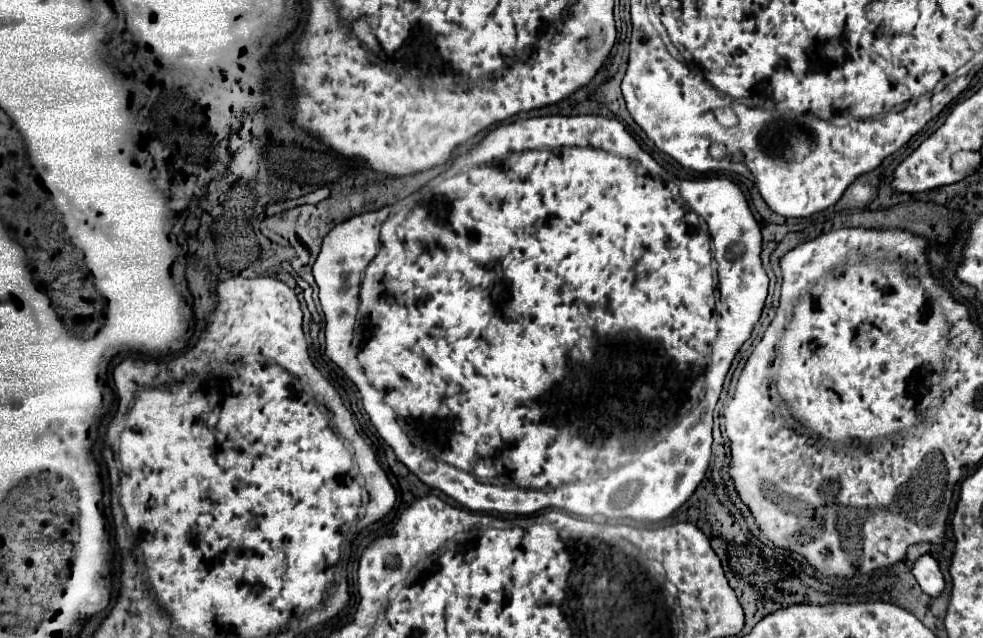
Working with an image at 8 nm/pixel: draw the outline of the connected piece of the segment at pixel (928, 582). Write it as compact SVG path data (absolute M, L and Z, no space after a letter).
M922 556L914 564L912 574L916 576L918 584L922 586L922 590L928 596L936 598L936 596L942 594L942 590L944 590L944 576L942 576L942 572L940 572L940 568L938 568L938 564L936 564L936 560L932 556Z

